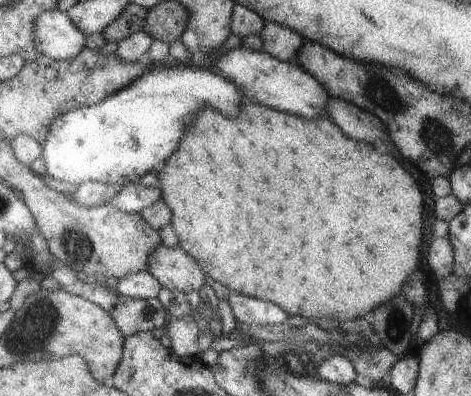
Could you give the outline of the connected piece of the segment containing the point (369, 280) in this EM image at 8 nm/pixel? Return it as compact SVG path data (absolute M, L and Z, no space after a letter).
M242 103L238 117L226 119L216 111L202 107L202 111L198 111L194 121L186 125L184 137L180 139L176 153L172 153L170 158L158 167L157 172L155 186L160 187L158 191L162 191L162 199L172 211L170 223L172 223L172 229L176 231L178 247L184 253L188 253L205 276L210 277L214 282L224 285L226 289L230 289L230 292L236 291L242 295L270 301L282 307L282 311L286 311L288 316L300 316L308 321L318 319L314 323L331 326L339 326L348 319L367 317L364 313L370 313L376 306L386 303L388 299L400 293L404 281L418 267L418 261L423 260L423 256L420 257L420 243L422 243L422 201L424 199L412 177L398 165L394 157L378 153L368 143L362 143L362 141L352 143L352 139L344 137L338 126L325 115L308 121L296 115L278 113L262 105Z

